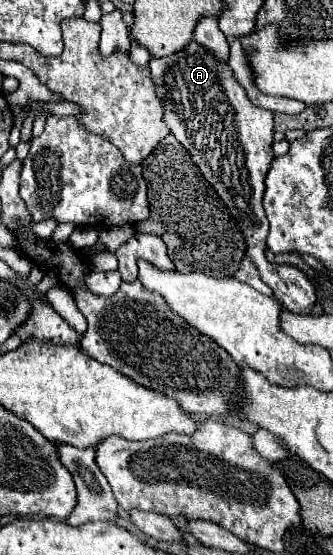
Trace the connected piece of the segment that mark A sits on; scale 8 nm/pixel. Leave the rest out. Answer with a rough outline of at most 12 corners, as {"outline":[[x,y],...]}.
{"outline":[[191,41],[149,61],[165,123],[289,311],[313,285],[265,257],[273,113]]}

